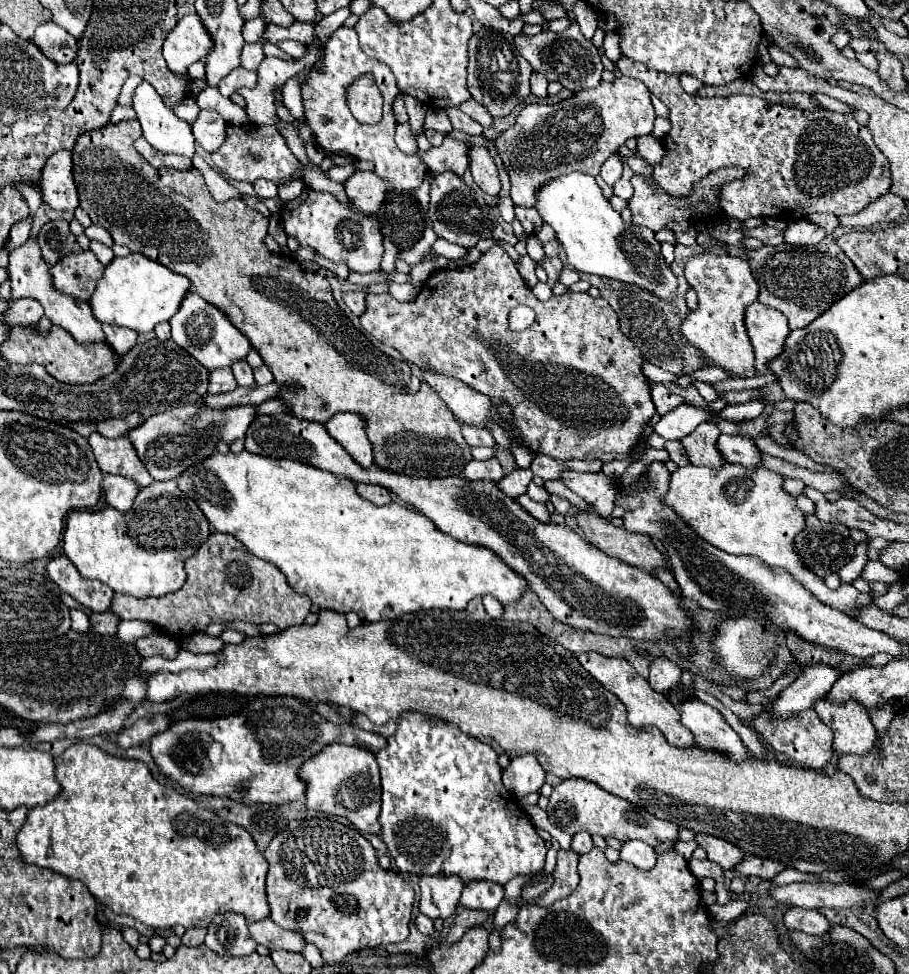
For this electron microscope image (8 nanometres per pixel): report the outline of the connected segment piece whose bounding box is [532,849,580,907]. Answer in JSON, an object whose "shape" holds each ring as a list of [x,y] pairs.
{"shape":[[[572,849],[558,851],[558,863],[554,869],[554,883],[552,887],[544,893],[544,897],[534,899],[534,905],[542,905],[542,907],[550,907],[554,901],[568,897],[576,885],[578,885],[578,859],[580,855]]]}

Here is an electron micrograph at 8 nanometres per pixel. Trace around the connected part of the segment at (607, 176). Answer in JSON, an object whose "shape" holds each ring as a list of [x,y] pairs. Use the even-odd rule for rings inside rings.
{"shape":[[[616,153],[616,155],[610,155],[608,159],[606,159],[606,163],[602,165],[602,171],[600,171],[600,177],[612,187],[620,177],[622,177],[622,159],[620,159],[620,155]]]}

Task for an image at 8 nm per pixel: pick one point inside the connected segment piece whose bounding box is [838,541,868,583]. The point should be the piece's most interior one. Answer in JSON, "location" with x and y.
{"location":[853,570]}

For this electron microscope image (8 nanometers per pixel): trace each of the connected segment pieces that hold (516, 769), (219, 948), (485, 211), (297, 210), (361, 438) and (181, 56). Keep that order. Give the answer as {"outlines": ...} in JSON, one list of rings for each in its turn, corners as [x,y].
{"outlines":[[[[528,753],[522,757],[514,757],[510,765],[502,771],[504,787],[514,793],[516,797],[524,797],[528,793],[538,793],[544,785],[544,769],[540,767],[538,759]]],[[[222,913],[210,923],[204,945],[218,955],[242,957],[256,951],[258,943],[250,937],[244,915]]],[[[444,171],[436,175],[430,187],[430,205],[428,205],[428,215],[436,235],[462,247],[474,247],[480,239],[502,239],[510,245],[516,245],[518,239],[502,229],[494,213],[494,207],[490,207],[484,199],[472,199],[472,197],[474,197],[472,189],[456,173]]],[[[304,187],[300,197],[282,205],[280,215],[286,235],[294,237],[300,247],[312,247],[318,255],[332,263],[346,263],[348,271],[354,273],[372,273],[380,269],[384,247],[378,219],[352,211],[332,193]]],[[[334,413],[324,427],[330,433],[330,437],[336,439],[360,467],[372,467],[372,443],[366,437],[364,421],[360,419],[360,415]]],[[[196,13],[184,15],[176,23],[176,27],[166,33],[162,55],[174,75],[184,75],[188,65],[206,59],[206,55],[210,53],[210,45],[212,41],[200,17]]]]}

